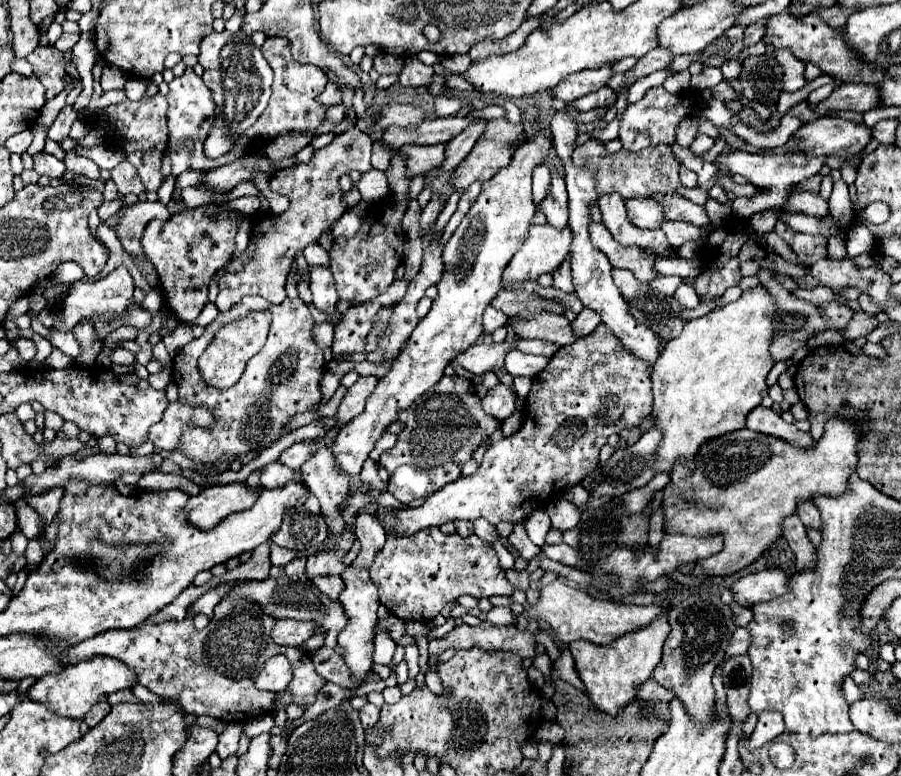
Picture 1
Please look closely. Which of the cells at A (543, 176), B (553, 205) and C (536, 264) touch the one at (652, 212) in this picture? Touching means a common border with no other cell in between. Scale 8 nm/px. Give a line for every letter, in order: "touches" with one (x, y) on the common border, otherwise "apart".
A: apart
B: apart
C: apart

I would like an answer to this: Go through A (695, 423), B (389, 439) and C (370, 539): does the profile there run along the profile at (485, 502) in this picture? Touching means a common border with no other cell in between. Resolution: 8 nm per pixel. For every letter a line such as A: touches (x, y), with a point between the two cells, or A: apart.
A: touches (651, 389)
B: apart
C: touches (383, 528)

